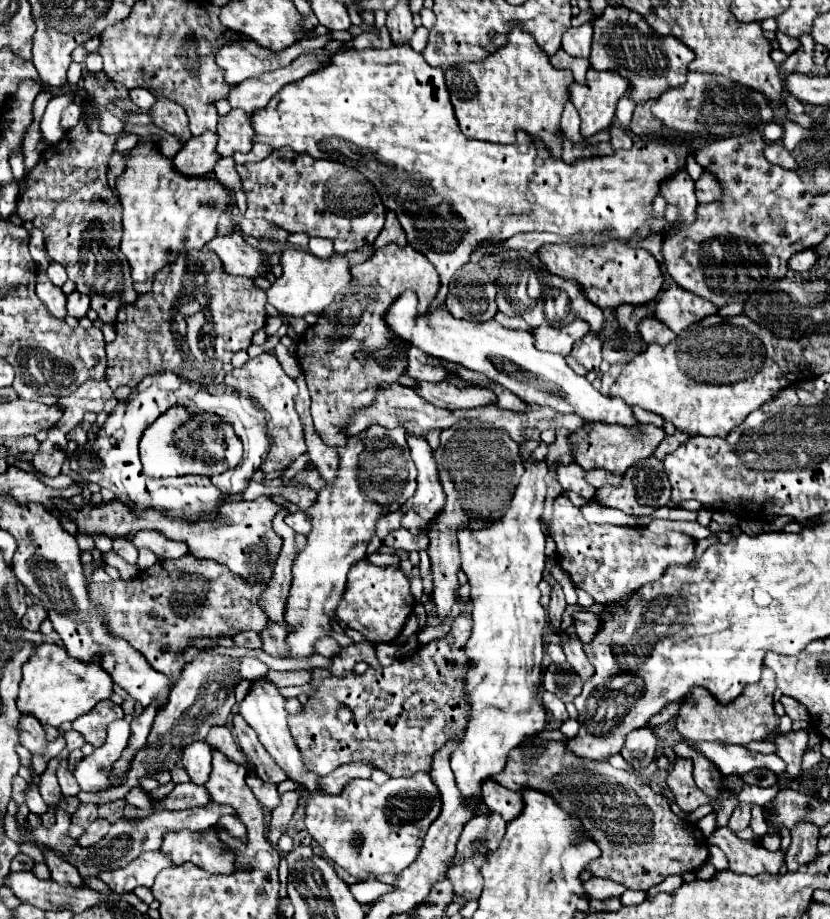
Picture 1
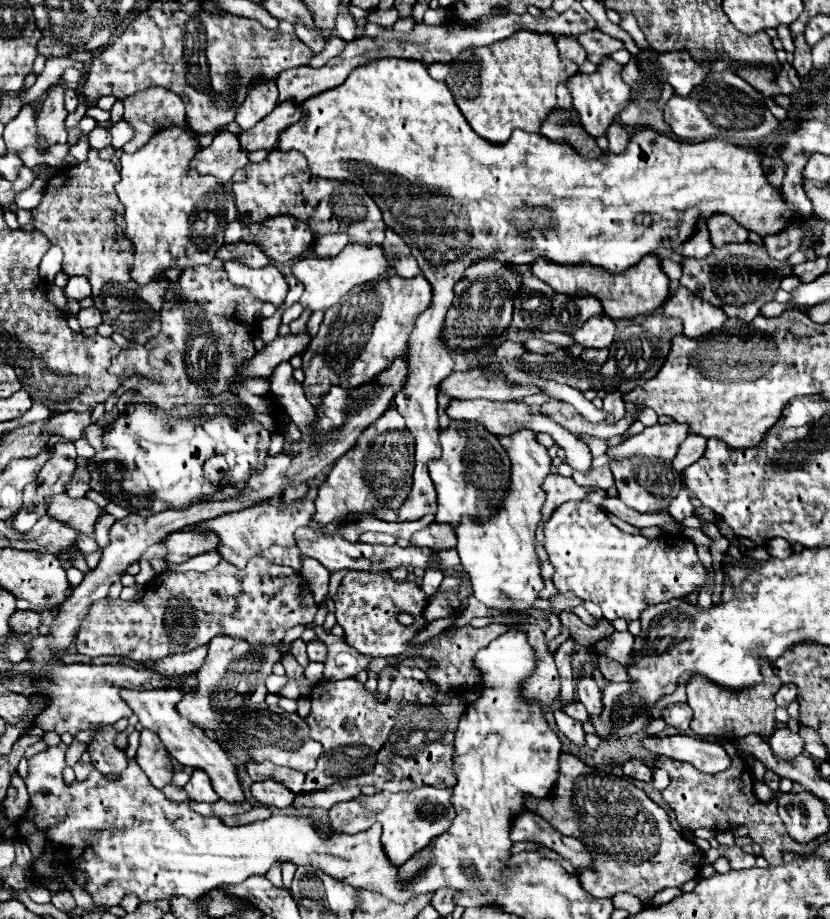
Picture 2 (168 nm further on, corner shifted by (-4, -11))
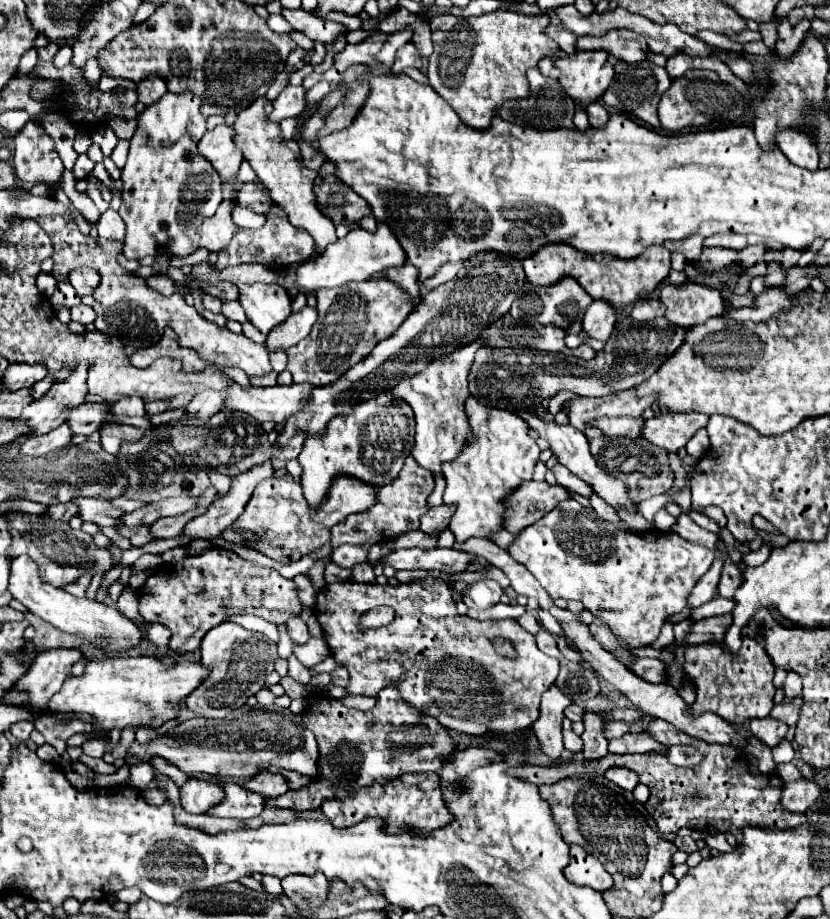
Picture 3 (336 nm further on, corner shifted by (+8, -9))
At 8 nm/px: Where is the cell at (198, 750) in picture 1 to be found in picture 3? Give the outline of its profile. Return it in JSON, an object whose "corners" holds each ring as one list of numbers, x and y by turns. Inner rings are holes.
{"corners":[[190,777,180,787,180,803,188,813,206,813,208,807,224,799,224,789,220,785,208,783,198,777]]}

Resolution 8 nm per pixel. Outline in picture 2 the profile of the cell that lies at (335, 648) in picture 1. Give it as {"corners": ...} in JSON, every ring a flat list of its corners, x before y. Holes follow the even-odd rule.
{"corners":[[310,641,308,643,308,657,310,661,326,661,326,645,322,641]]}

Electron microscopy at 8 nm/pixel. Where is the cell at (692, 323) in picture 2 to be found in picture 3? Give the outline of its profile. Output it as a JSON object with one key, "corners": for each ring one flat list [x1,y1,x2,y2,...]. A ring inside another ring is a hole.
{"corners":[[696,283,666,284,660,291,660,300,666,307,666,319,684,329,706,323,710,317,724,313,724,301,718,291]]}

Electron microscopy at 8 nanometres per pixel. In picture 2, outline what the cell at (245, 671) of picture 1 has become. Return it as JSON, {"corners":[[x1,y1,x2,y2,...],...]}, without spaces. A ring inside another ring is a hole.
{"corners":[[272,675,266,679,266,687,270,693,274,695,280,695,280,691,284,689,284,685,288,683,288,677,278,677,278,675]]}

